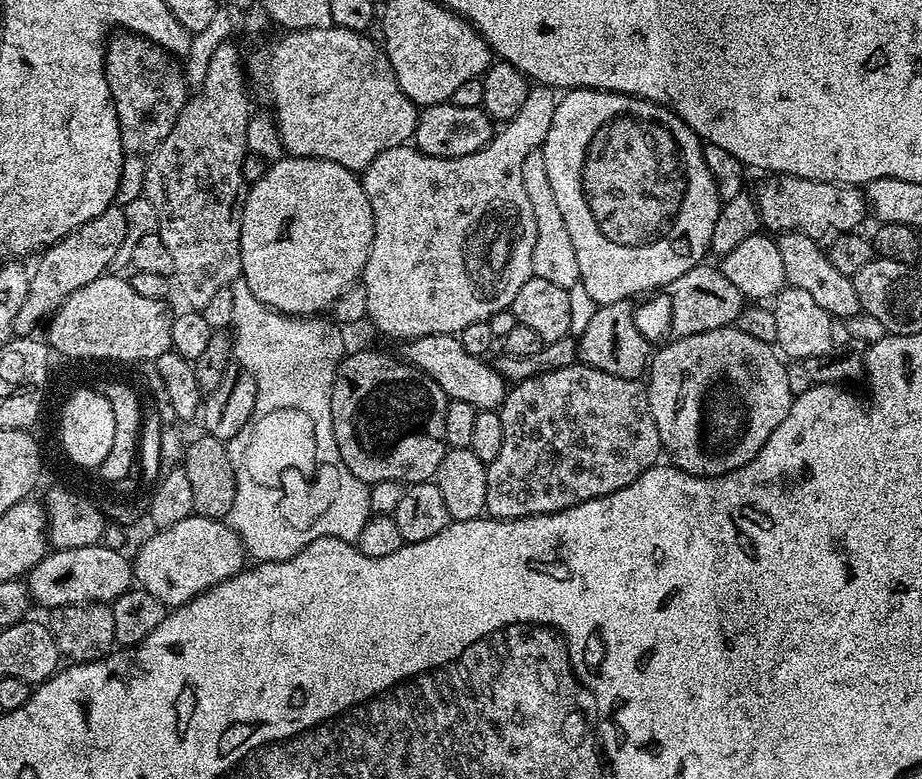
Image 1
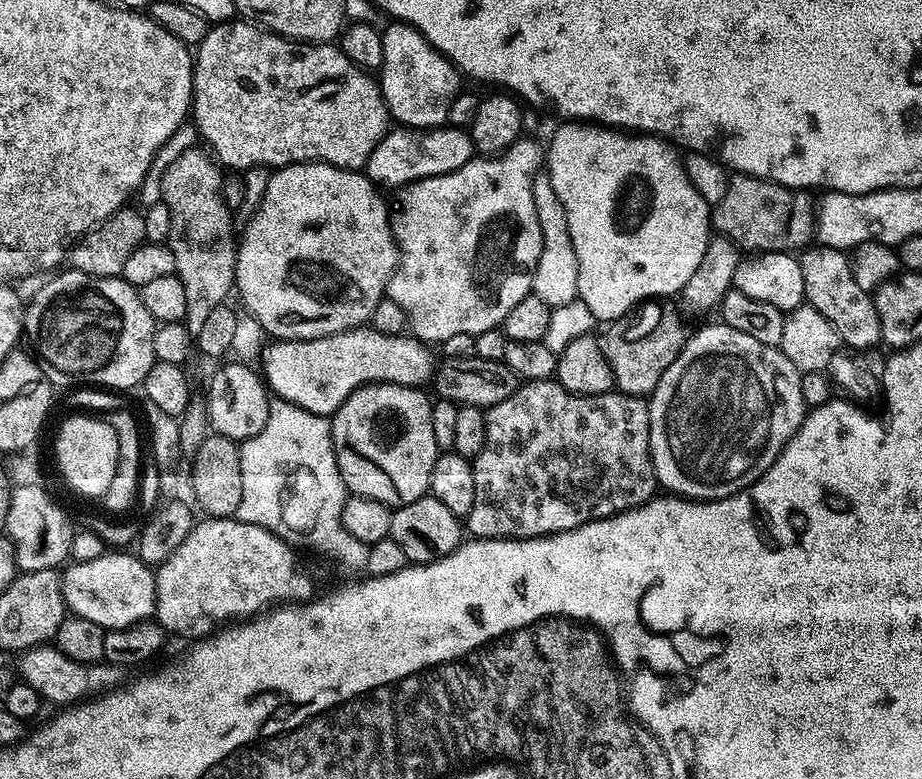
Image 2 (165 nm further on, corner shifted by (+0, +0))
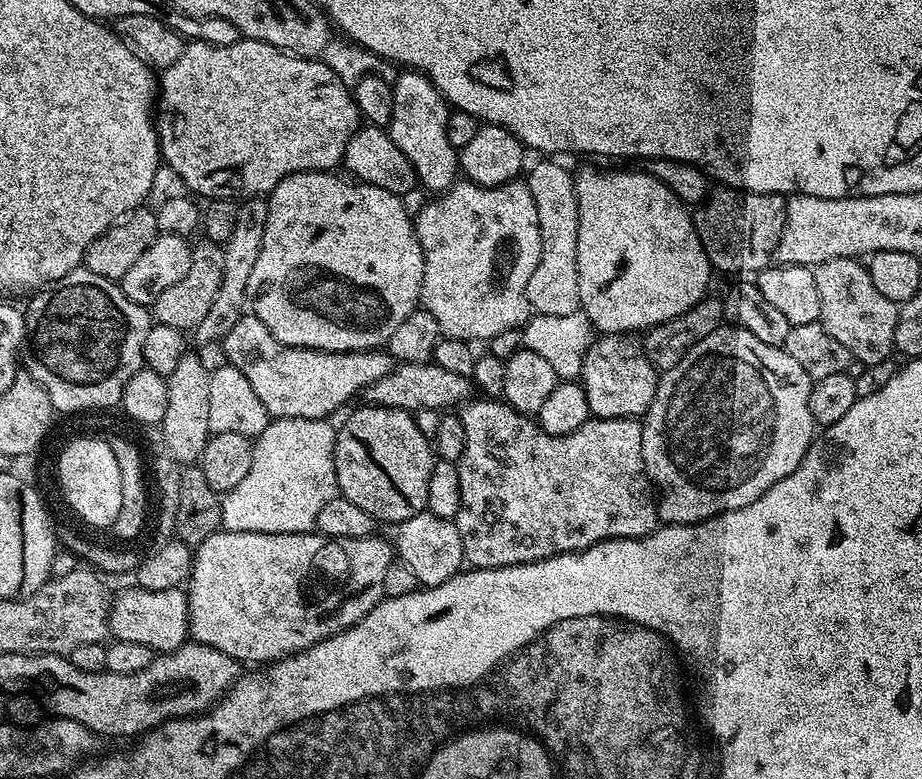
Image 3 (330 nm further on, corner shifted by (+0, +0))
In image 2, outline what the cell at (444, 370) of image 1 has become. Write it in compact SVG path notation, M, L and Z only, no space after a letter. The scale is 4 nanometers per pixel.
M361 326L313 340L276 340L269 343L262 352L262 374L267 387L279 399L289 400L291 404L310 410L312 414L331 417L332 413L340 409L342 402L346 402L350 393L364 384L401 384L411 388L424 386L434 376L432 352L428 348L431 347L425 341L417 340L411 334L392 336L371 326Z

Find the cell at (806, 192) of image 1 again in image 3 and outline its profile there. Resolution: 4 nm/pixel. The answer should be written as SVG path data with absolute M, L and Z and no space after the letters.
M731 186L713 187L708 199L694 212L696 233L713 269L717 273L755 274L769 267L784 233L787 205L787 199L779 192L745 192Z

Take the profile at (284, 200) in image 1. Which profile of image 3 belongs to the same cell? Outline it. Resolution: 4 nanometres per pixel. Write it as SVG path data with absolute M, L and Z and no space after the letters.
M335 171L326 172L295 172L282 182L273 192L268 193L268 213L266 214L266 230L262 234L262 250L258 250L258 262L254 262L254 270L250 270L248 283L248 303L251 315L257 316L278 338L278 342L289 344L295 348L317 348L327 352L361 352L367 348L383 349L388 343L390 334L398 330L398 325L404 322L412 312L417 311L420 304L420 287L424 273L424 255L422 246L416 237L416 225L413 217L408 216L404 209L405 202L399 195L388 193L378 186L357 182L355 179L343 180L335 176Z

